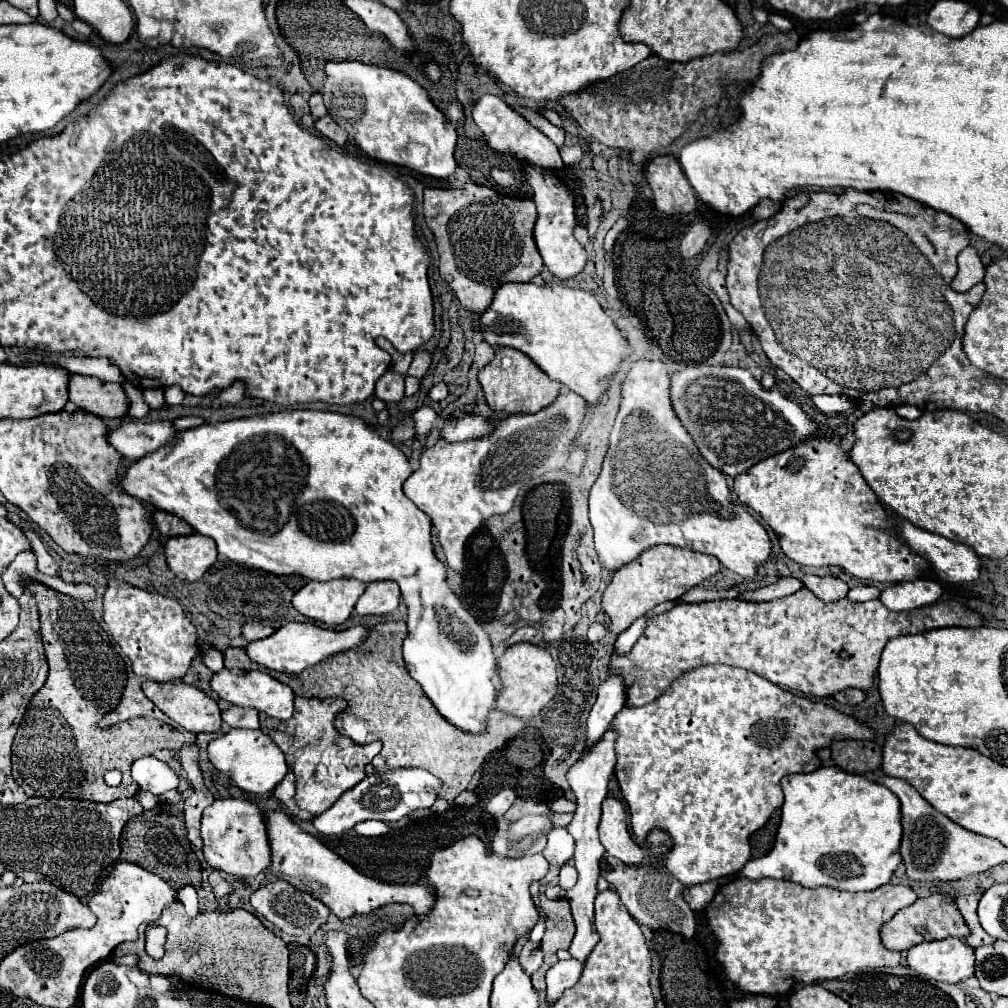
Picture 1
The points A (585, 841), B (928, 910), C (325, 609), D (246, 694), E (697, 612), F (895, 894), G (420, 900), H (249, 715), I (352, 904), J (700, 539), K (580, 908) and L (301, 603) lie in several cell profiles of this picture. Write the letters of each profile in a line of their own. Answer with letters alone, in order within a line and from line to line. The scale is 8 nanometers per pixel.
A K
B
C L
D
E
F
G I
H
J

